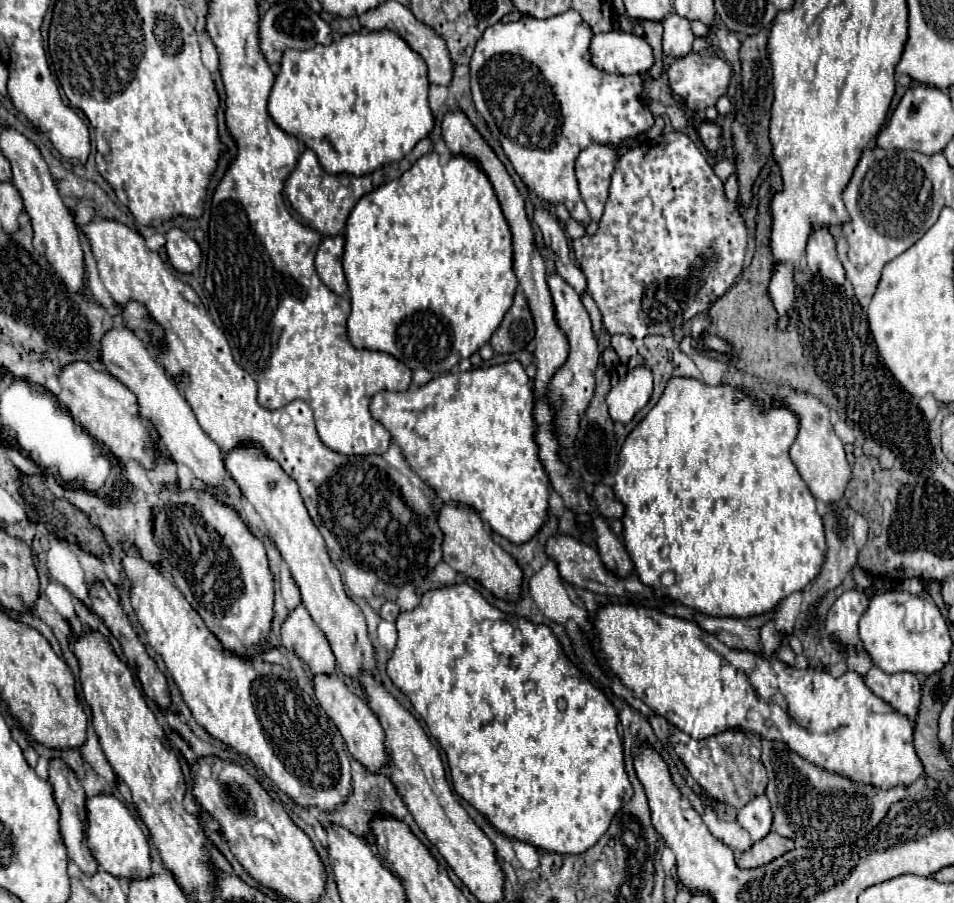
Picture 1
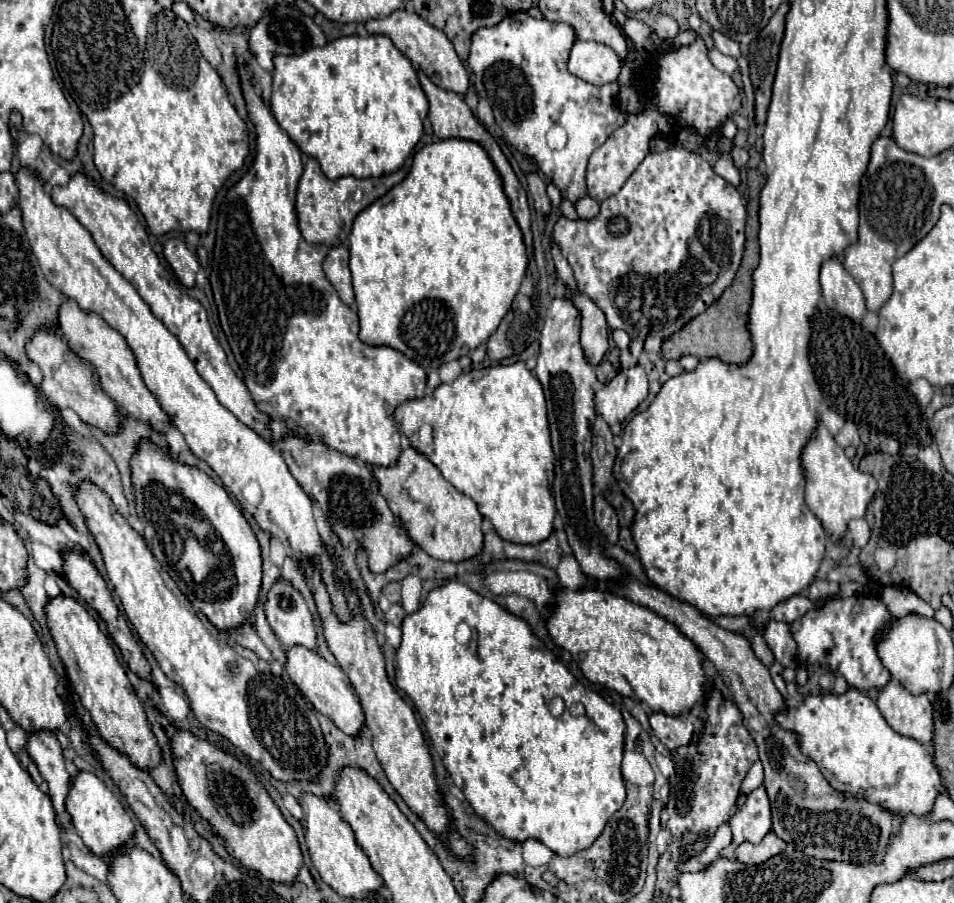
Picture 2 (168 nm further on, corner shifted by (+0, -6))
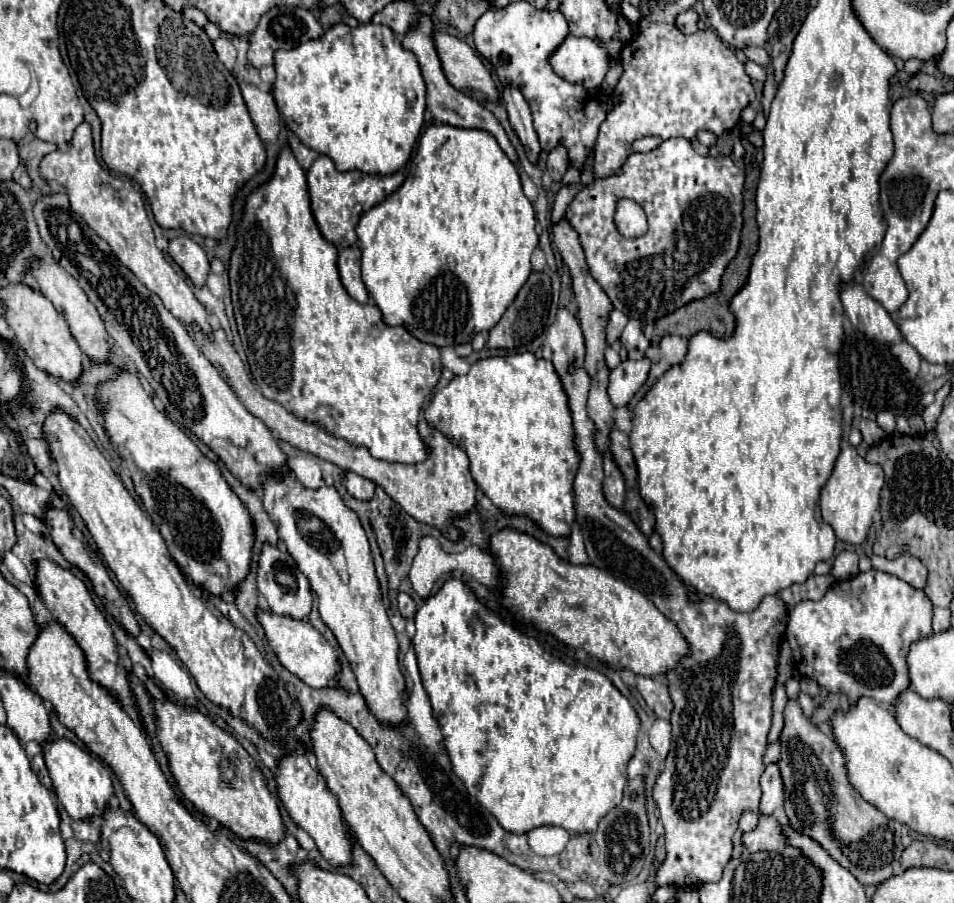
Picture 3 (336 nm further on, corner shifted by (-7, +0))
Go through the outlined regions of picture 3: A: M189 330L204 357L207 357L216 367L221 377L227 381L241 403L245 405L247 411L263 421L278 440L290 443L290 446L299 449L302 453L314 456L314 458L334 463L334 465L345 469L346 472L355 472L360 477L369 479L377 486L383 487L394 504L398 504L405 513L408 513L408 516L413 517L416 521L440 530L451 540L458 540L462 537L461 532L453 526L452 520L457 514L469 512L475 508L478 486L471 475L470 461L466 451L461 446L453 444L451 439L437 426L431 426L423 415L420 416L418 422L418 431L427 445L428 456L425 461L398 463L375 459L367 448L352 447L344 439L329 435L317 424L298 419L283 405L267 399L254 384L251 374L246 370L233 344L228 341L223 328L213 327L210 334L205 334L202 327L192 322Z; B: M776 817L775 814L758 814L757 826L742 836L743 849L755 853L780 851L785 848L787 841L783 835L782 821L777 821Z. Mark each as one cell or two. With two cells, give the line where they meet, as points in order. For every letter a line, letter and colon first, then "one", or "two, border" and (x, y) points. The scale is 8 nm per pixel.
A: one
B: one

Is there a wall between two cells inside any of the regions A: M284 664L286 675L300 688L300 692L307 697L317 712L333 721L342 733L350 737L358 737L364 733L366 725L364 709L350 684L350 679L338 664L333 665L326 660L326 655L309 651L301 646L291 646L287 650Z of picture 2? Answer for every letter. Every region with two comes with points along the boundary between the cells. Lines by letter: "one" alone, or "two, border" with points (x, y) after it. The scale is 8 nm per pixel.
A: one

